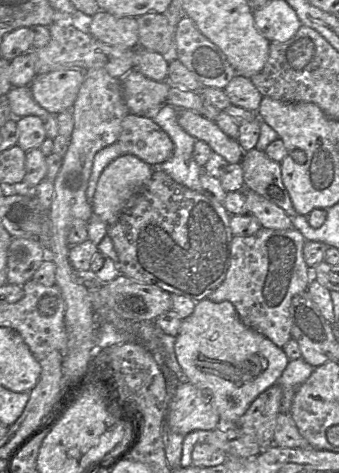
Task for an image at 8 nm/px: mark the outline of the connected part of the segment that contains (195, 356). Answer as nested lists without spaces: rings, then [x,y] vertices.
[[[208,298],[197,301],[193,313],[182,320],[175,337],[174,351],[185,380],[209,396],[220,417],[221,426],[235,426],[256,397],[277,383],[289,362],[283,348],[240,320],[231,302],[216,303]]]

